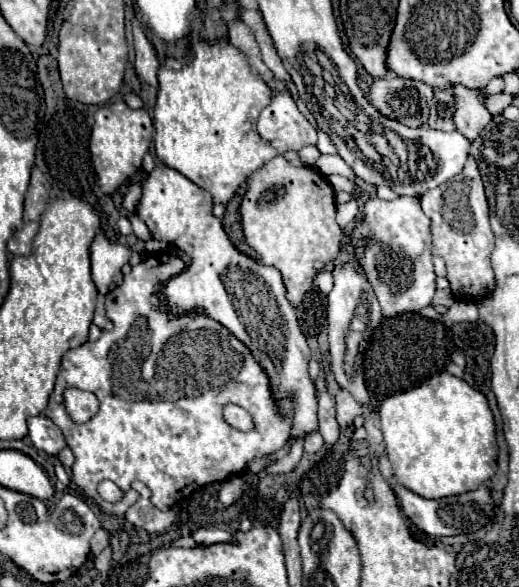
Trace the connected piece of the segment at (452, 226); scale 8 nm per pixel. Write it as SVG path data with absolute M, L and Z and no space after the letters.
M474 157L466 159L466 165L462 173L452 177L450 181L438 185L436 189L430 189L420 197L420 205L424 213L432 219L432 253L440 255L446 263L446 279L450 281L452 293L458 297L484 297L494 289L494 271L490 267L490 255L494 249L494 235L488 221L488 201L484 195L482 177L478 173L478 165Z

